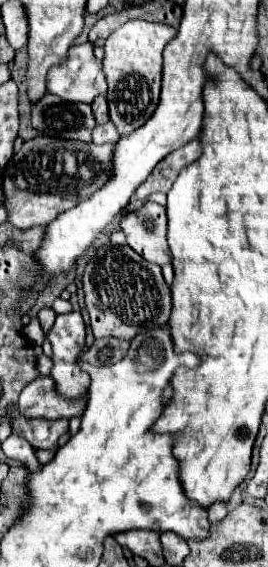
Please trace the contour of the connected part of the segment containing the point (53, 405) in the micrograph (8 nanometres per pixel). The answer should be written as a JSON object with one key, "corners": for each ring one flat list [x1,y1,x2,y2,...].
{"corners":[[40,376,22,390,18,408,28,418,46,418,46,420,72,418,84,414,86,396,76,400,62,398,56,392,54,380,50,380,50,376]]}

